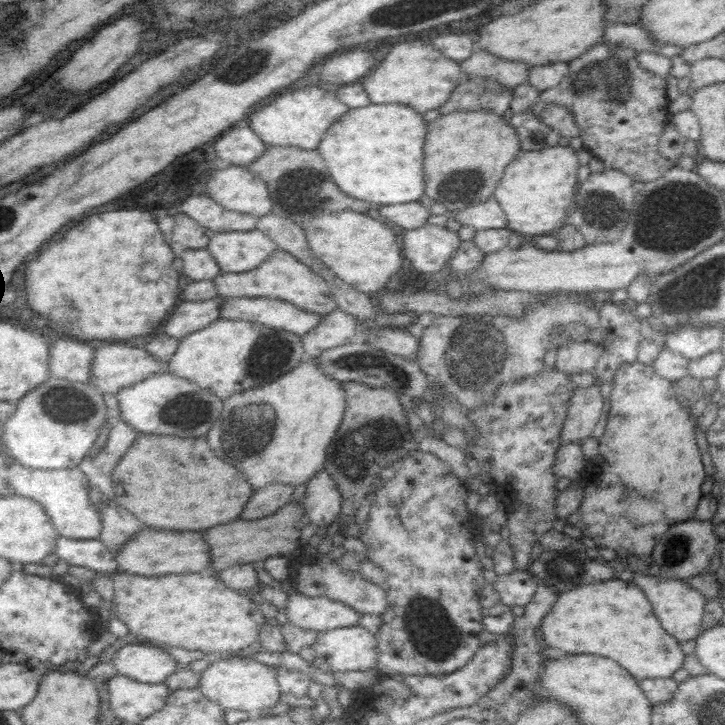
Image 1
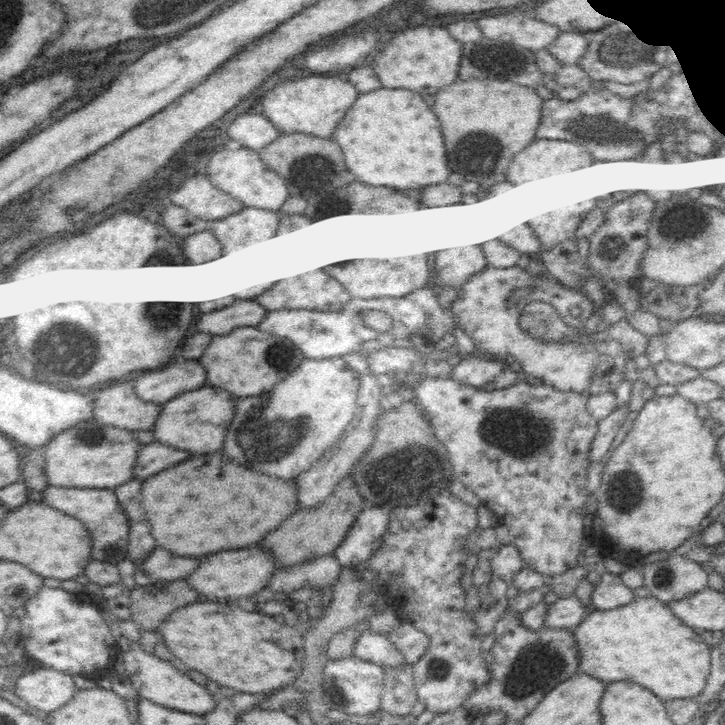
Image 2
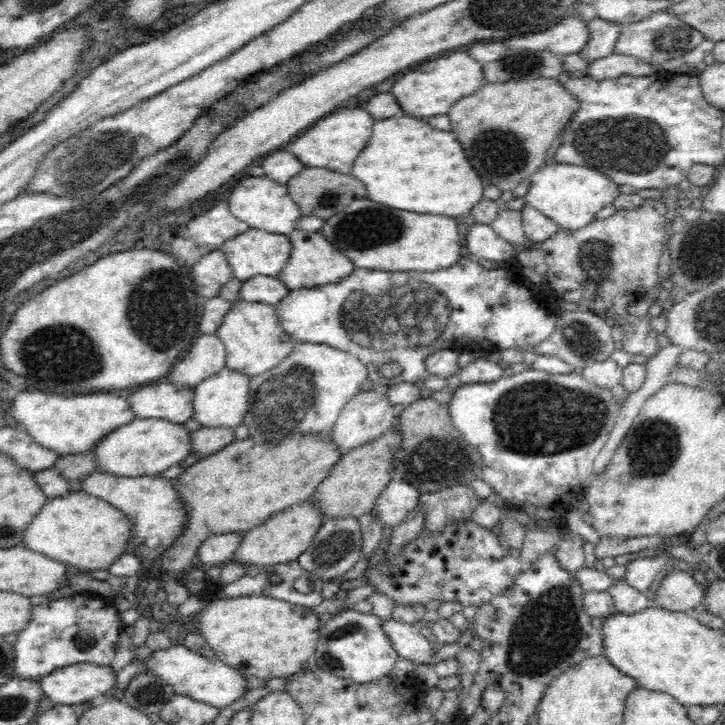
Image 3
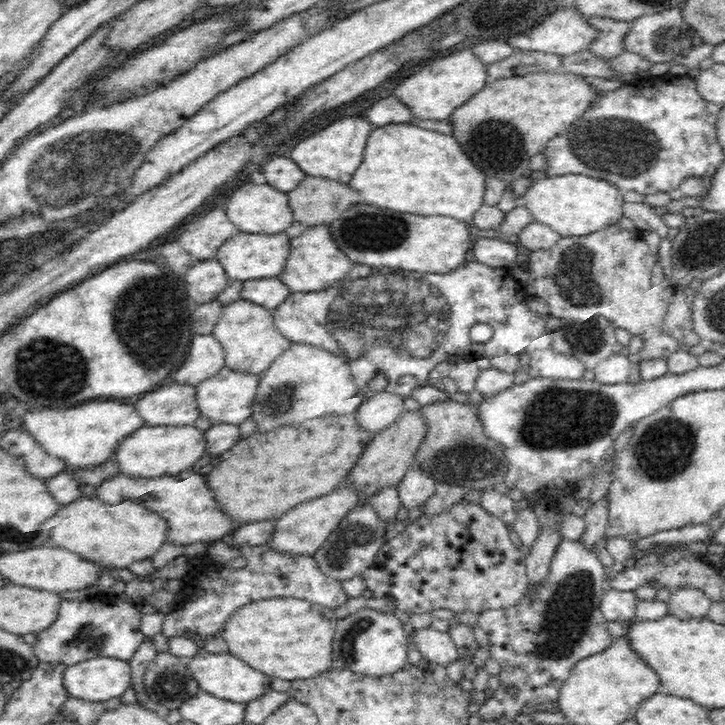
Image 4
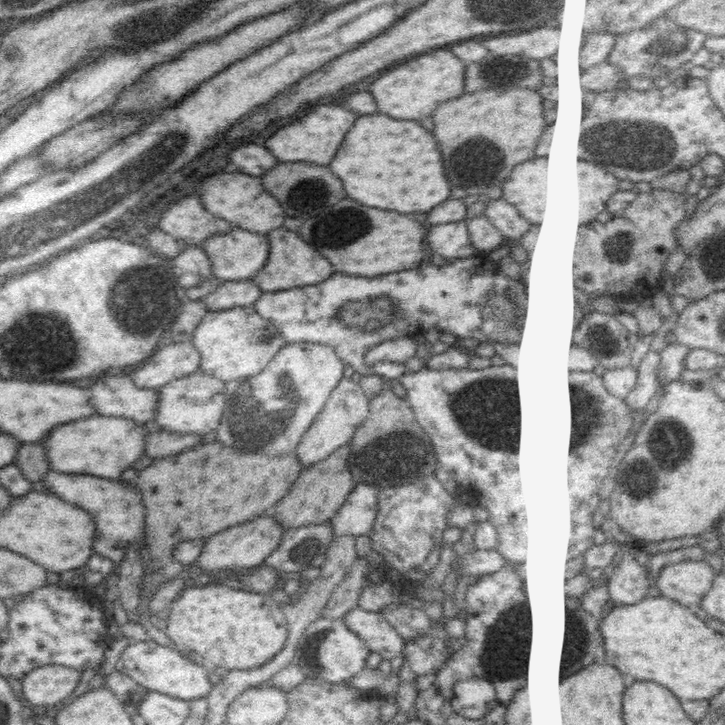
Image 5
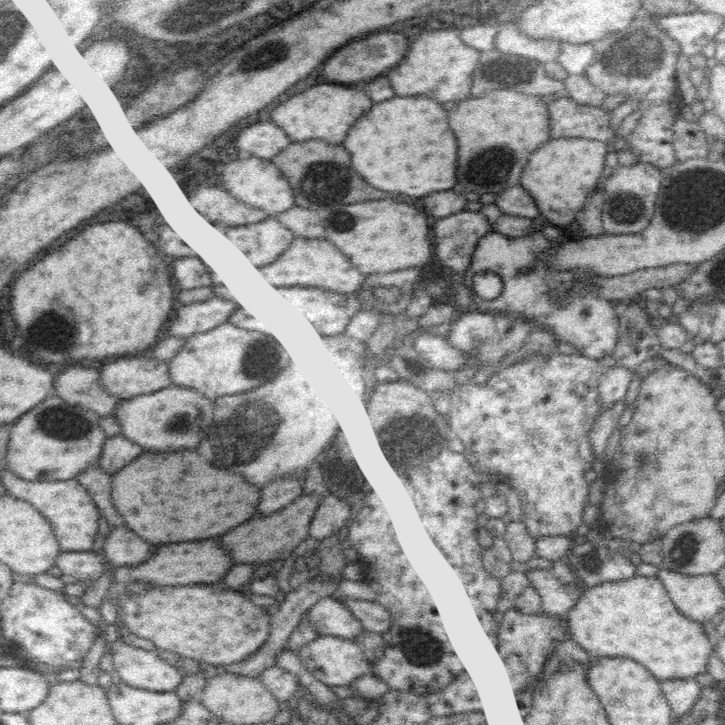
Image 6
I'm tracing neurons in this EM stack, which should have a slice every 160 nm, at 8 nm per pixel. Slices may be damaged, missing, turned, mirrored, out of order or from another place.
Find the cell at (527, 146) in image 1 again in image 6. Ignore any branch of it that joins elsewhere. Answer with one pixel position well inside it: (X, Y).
(568, 120)

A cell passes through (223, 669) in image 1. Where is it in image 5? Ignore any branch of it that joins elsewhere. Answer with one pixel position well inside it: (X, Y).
(258, 710)

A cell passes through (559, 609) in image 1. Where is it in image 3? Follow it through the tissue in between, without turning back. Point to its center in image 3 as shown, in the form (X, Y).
(665, 651)

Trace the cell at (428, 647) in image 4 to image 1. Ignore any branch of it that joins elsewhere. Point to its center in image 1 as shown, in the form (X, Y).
(318, 615)

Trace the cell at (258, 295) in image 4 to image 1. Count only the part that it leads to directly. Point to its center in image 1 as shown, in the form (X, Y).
(189, 316)

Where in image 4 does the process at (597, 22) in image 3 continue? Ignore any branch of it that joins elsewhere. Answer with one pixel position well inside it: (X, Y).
(608, 44)

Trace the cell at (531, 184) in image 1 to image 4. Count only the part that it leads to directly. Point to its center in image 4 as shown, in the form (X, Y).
(574, 205)

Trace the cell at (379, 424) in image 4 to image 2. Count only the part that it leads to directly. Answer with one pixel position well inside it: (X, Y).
(313, 487)

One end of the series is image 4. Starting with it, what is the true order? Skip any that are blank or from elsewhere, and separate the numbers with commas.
4, 3, 5, 2, 6, 1

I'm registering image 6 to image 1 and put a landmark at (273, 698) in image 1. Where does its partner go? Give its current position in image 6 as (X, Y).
(262, 705)

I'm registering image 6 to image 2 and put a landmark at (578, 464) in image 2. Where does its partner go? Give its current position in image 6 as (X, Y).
(593, 434)

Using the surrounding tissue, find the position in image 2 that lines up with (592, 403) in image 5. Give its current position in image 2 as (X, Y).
(574, 420)

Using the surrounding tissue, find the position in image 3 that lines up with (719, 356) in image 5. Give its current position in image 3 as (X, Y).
(702, 355)

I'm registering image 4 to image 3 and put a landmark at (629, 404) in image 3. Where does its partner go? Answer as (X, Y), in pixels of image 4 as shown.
(638, 401)

